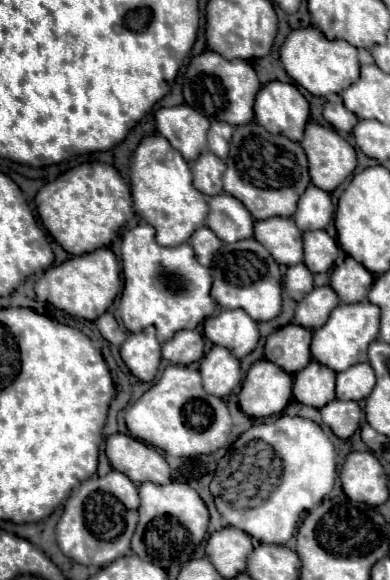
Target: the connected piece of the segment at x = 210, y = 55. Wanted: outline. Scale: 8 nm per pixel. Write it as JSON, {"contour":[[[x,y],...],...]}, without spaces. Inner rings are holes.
{"contour":[[[204,50],[194,56],[184,74],[184,100],[208,120],[228,122],[232,126],[250,124],[254,120],[254,98],[260,90],[260,80],[246,60],[226,60],[214,50]]]}

